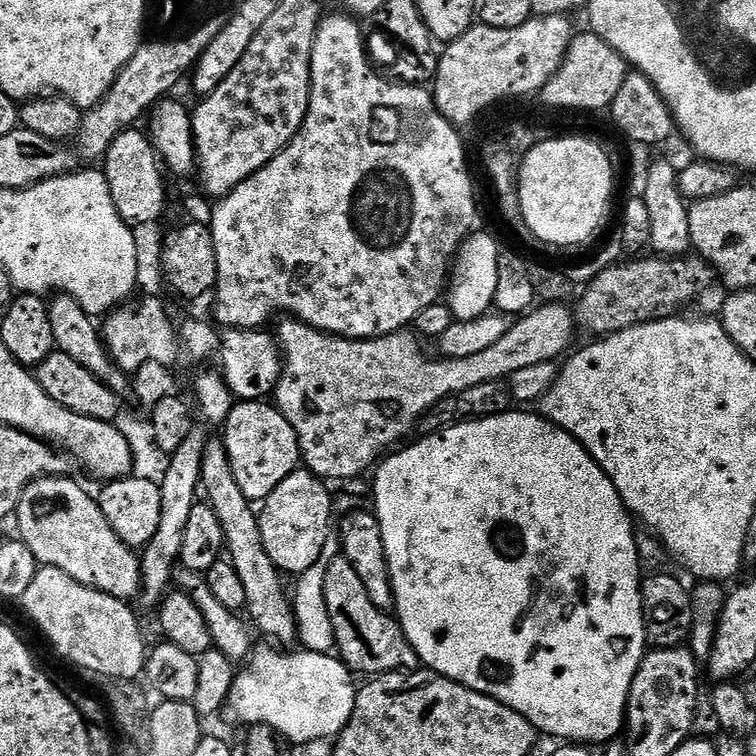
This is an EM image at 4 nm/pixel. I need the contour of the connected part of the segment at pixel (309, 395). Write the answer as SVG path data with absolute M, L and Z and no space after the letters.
M560 302L533 307L515 322L509 323L506 334L502 334L502 338L498 338L494 346L487 347L479 354L470 354L470 358L453 360L437 358L435 355L427 356L420 349L421 337L412 330L376 336L373 340L347 340L344 336L319 332L295 318L281 319L284 321L274 331L274 339L282 357L274 403L286 422L290 422L290 426L294 428L294 434L300 443L303 467L325 482L363 477L363 472L368 467L371 469L385 455L384 448L391 449L399 445L399 440L415 424L417 427L442 398L470 390L470 386L478 386L482 382L503 381L512 376L514 370L522 370L525 366L534 366L547 360L559 361L573 347L572 332L577 331L573 313L569 309L567 312L564 307Z

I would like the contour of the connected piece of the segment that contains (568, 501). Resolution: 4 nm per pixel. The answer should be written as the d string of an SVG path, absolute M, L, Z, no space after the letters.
M509 410L490 418L456 424L439 434L428 434L423 438L425 440L409 448L396 450L401 452L393 451L393 456L389 455L375 469L376 485L373 483L370 488L371 495L376 495L374 511L386 546L388 573L396 599L394 615L400 621L400 629L406 634L410 646L418 654L421 665L510 706L510 710L529 720L537 733L557 736L557 741L597 746L607 745L612 742L607 740L615 736L617 739L624 731L630 686L634 682L634 674L638 674L638 666L644 661L649 642L644 629L640 593L642 557L638 536L632 533L633 517L625 508L618 490L614 490L614 482L606 478L598 462L594 462L589 452L566 430L532 410Z

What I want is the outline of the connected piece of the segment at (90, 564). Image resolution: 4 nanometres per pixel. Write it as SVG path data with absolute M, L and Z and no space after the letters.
M67 475L39 476L24 487L14 513L14 521L20 527L19 539L30 546L30 554L34 554L37 565L62 570L62 574L70 574L74 582L96 588L119 600L135 601L142 591L140 556L114 534L110 522L106 522L106 514L102 514L99 503L93 497L92 500L88 497L87 490L78 481L68 479Z

